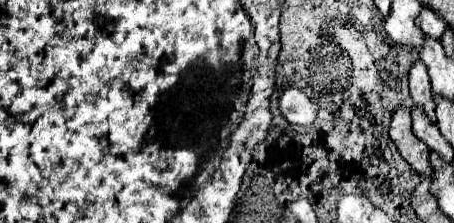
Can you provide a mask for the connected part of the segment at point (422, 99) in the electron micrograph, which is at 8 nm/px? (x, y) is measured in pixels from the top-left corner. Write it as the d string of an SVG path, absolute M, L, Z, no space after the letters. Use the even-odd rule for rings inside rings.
M417 61L409 71L409 91L413 103L425 111L431 123L435 123L435 103L431 97L431 83L429 83L427 67L423 67L421 61Z

